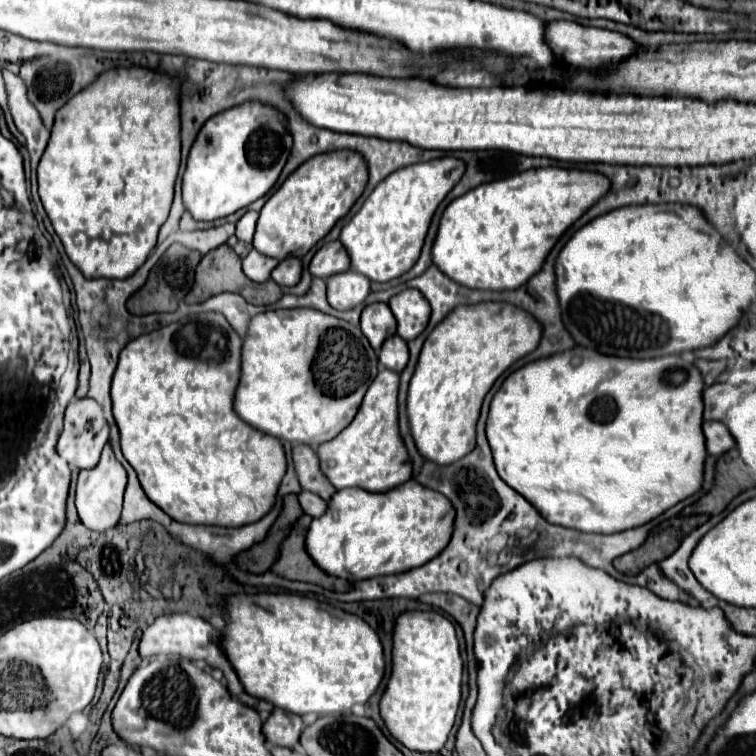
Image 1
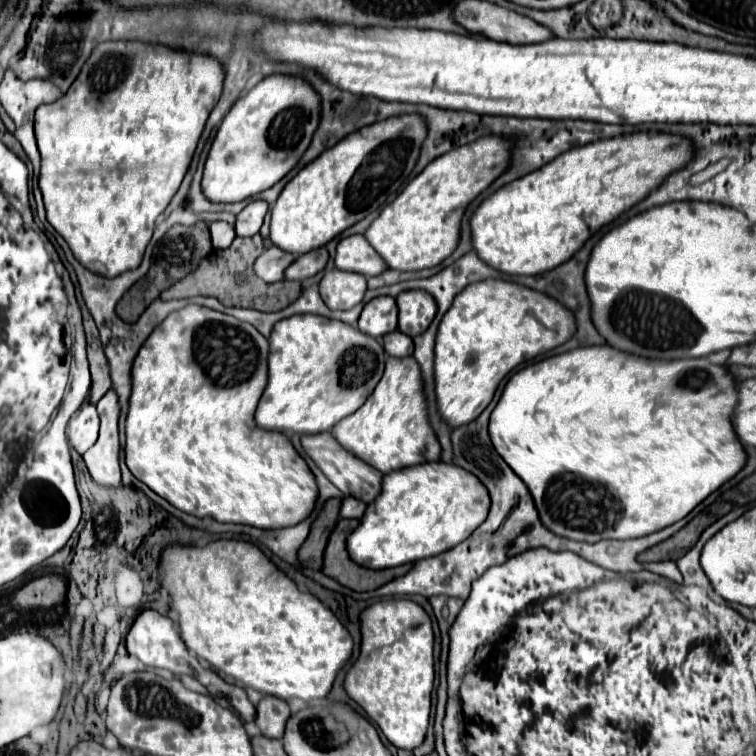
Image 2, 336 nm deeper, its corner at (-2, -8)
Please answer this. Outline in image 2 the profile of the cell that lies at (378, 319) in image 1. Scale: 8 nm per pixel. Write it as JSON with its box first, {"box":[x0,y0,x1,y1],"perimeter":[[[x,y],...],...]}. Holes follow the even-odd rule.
{"box":[358,296,398,336],"perimeter":[[[378,296],[370,300],[358,320],[358,328],[368,336],[384,336],[398,328],[398,308],[392,296]]]}

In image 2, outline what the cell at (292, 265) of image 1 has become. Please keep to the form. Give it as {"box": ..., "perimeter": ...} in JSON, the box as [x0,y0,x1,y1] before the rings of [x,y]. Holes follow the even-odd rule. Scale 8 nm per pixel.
{"box":[286,246,328,280],"perimeter":[[[324,246],[322,248],[316,248],[316,250],[310,250],[308,254],[298,256],[294,260],[294,264],[290,264],[290,268],[286,268],[286,278],[288,280],[310,278],[316,272],[324,270],[326,262],[328,262],[328,250]]]}

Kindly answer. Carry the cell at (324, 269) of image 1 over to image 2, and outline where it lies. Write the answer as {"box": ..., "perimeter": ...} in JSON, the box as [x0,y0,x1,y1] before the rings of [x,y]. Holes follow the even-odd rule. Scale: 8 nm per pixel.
{"box":[334,234,388,276],"perimeter":[[[352,234],[340,240],[334,264],[338,270],[358,272],[364,276],[378,276],[388,270],[388,266],[382,262],[382,256],[372,248],[364,234]]]}

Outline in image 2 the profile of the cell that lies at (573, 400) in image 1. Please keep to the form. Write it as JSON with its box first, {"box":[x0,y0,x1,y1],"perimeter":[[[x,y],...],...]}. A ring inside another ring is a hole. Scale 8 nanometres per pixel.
{"box":[490,344,746,542],"perimeter":[[[608,344],[604,346],[584,346],[576,348],[536,364],[530,364],[518,370],[506,384],[504,394],[490,416],[490,438],[498,454],[514,468],[514,472],[528,486],[534,504],[538,508],[542,524],[570,540],[580,542],[598,542],[602,538],[626,540],[648,536],[656,530],[662,530],[678,520],[682,520],[688,512],[692,512],[706,496],[718,490],[724,482],[734,478],[746,464],[744,444],[736,436],[732,416],[738,404],[738,384],[728,366],[712,364],[708,358],[682,358],[682,360],[650,360],[642,356],[634,356],[628,352],[620,352]]]}

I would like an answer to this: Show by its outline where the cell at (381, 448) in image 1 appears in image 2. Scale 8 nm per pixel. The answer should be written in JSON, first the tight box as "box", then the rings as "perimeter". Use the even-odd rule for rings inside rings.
{"box":[332,356,442,474],"perimeter":[[[390,356],[386,360],[386,370],[382,380],[378,382],[370,398],[364,402],[364,406],[358,408],[354,414],[342,418],[332,432],[344,448],[364,458],[374,468],[382,470],[382,474],[416,466],[422,462],[440,460],[442,448],[436,432],[430,426],[424,382],[422,382],[422,374],[416,358]],[[432,450],[434,450],[434,456],[432,456]]]}

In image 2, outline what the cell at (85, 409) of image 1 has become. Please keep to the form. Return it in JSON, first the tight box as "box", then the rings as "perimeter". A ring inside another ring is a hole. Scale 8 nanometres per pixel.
{"box":[68,404,98,454],"perimeter":[[[84,404],[68,422],[68,440],[78,454],[84,454],[98,438],[98,412],[94,404]]]}

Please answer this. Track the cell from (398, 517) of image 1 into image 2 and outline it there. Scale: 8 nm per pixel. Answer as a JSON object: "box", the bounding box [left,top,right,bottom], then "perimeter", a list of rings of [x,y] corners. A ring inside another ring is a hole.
{"box":[348,462,490,570],"perimeter":[[[426,462],[412,468],[394,470],[384,476],[382,484],[382,494],[368,506],[366,516],[362,516],[360,520],[360,526],[348,536],[350,556],[360,566],[374,570],[416,562],[454,548],[456,544],[464,542],[486,520],[490,510],[490,496],[486,486],[482,486],[478,476],[454,464]]]}

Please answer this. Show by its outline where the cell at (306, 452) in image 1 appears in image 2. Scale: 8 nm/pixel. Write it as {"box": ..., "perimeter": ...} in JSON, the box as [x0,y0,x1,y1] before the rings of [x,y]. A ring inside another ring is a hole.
{"box":[302,430,382,504],"perimeter":[[[330,430],[322,432],[322,434],[306,434],[306,436],[302,436],[302,446],[308,452],[308,456],[320,466],[320,470],[330,478],[330,482],[338,490],[344,492],[344,496],[354,496],[354,498],[364,500],[366,504],[370,504],[382,492],[382,472],[374,470],[370,464],[364,464],[350,450],[340,446]]]}

